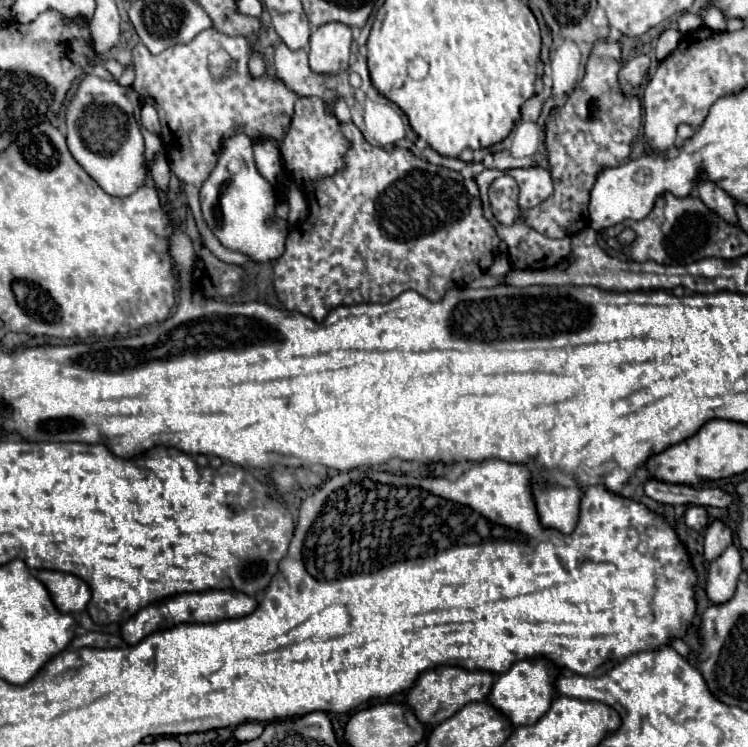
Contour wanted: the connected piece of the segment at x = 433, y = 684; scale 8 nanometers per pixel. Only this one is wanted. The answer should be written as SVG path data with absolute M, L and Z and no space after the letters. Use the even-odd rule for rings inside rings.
M438 666L436 670L428 670L418 678L414 688L408 692L406 702L412 706L418 720L426 726L438 726L442 720L448 720L452 714L456 714L462 706L470 702L482 702L488 698L494 684L492 672L470 672L458 666Z

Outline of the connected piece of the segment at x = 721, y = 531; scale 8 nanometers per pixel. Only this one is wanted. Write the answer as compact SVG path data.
M716 520L714 524L708 526L706 538L704 538L704 558L708 562L716 560L730 544L732 544L732 530L720 520Z

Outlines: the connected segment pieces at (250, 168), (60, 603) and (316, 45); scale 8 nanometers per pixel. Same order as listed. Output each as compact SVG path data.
M242 130L224 140L216 168L200 188L200 204L208 228L212 228L214 236L226 248L242 252L254 262L268 262L282 256L288 226L274 212L276 194L270 182L256 170L252 140Z
M40 570L36 578L46 586L60 612L78 614L86 608L90 600L90 586L82 578L54 570Z
M328 22L312 30L310 68L320 74L338 74L348 70L352 48L352 30L346 24Z

